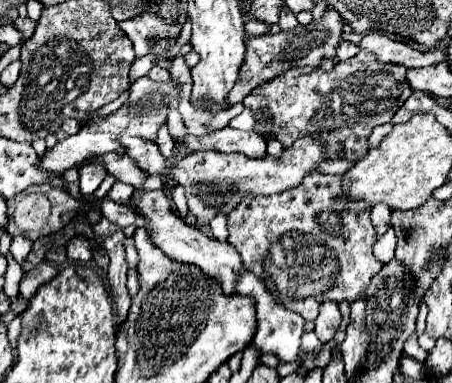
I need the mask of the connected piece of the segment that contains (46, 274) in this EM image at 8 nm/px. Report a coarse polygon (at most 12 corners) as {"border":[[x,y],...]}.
{"border":[[42,261],[20,281],[20,295],[28,301],[58,269]]}

